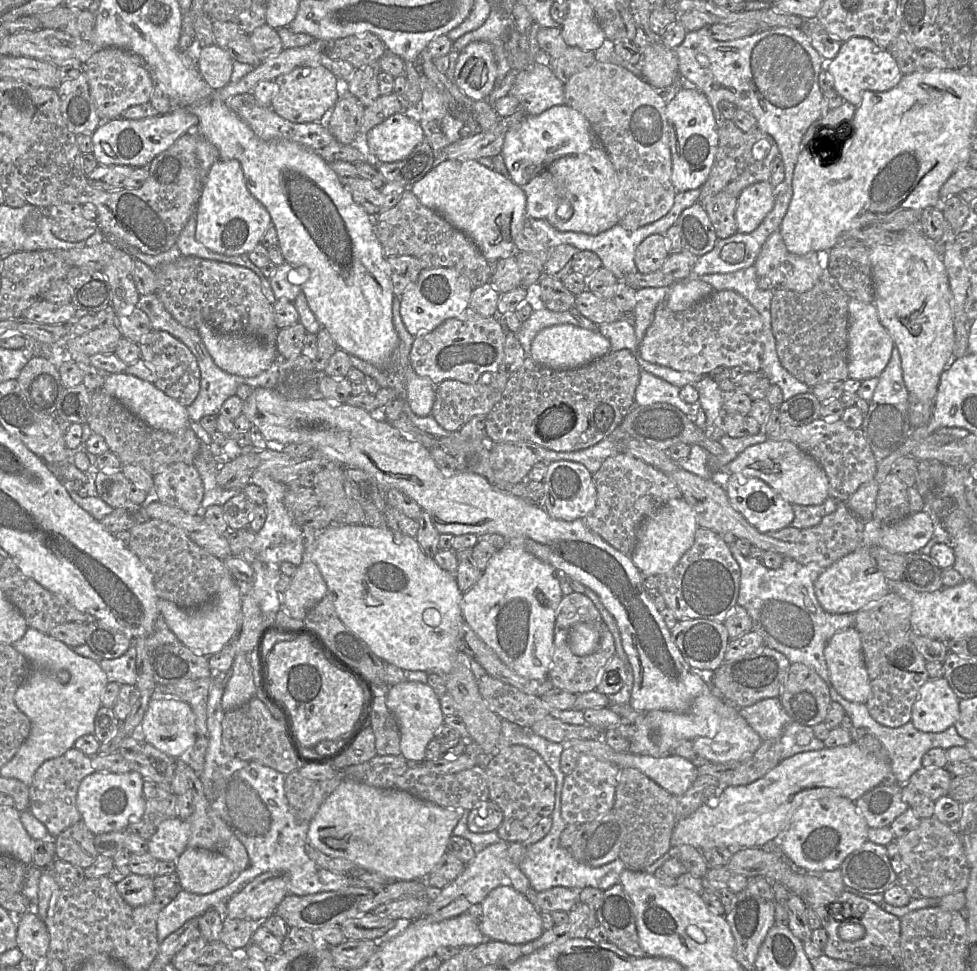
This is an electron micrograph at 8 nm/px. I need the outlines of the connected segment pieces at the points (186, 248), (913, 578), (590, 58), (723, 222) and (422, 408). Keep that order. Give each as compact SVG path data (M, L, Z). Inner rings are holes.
M195 209L187 220L176 242L177 248L179 249L182 256L196 256L202 259L227 262L242 262L249 260L248 254L239 256L226 256L215 253L206 248L195 238L196 221L197 219Z
M912 552L905 555L901 581L916 592L933 593L943 588L940 573L929 554Z
M568 46L561 56L550 59L549 67L565 84L574 74L587 69L596 61L594 52Z
M720 192L705 200L704 209L715 229L718 239L728 238L738 232L735 219L737 197Z
M411 366L403 368L406 401L412 412L420 417L429 416L435 401L435 387L431 380L415 373Z

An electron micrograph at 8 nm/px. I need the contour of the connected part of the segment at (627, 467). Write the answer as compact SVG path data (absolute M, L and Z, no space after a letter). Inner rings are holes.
M627 453L607 458L593 475L593 480L597 501L594 510L584 518L585 524L612 547L629 557L635 548L640 524L668 501L683 497L680 488L664 472Z

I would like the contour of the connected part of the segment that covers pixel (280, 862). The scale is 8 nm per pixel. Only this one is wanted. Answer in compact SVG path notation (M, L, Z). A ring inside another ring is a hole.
M228 674L213 677L206 699L209 743L203 771L197 774L212 808L246 848L249 866L225 887L212 893L202 895L180 890L158 914L159 943L188 920L227 902L254 878L265 872L279 871L286 874L289 878L288 894L298 896L338 891L352 886L351 877L322 868L306 854L305 845L310 822L298 823L296 812L299 810L292 808L285 796L286 775L257 762L233 758L224 751L221 722L225 712L222 708L222 696L227 680Z

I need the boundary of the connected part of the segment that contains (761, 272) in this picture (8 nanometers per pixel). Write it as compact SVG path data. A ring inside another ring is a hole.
M779 230L766 239L756 258L754 267L758 277L769 278L772 290L783 289L805 292L812 289L820 279L823 270L827 269L828 251L809 252L804 255L788 251Z

